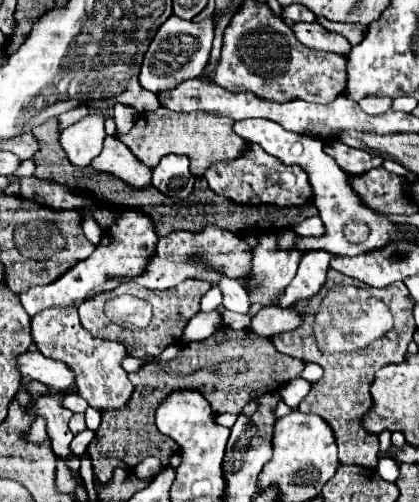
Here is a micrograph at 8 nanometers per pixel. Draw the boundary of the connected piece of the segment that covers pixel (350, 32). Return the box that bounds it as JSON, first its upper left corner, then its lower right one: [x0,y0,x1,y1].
[317,17,365,45]

